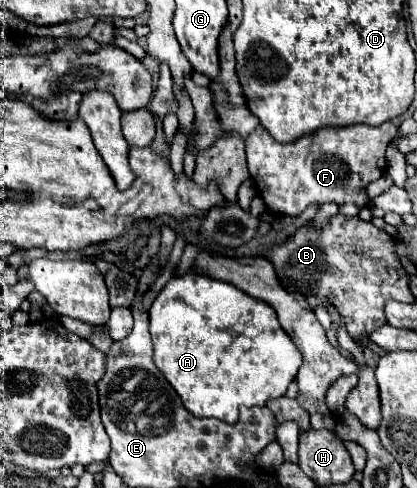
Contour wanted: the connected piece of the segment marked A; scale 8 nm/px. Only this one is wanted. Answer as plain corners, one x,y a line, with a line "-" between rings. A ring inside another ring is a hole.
186,273
182,277
172,277
164,285
150,307
150,335
156,367
164,373
194,417
214,417
236,423
240,407
262,407
268,399
282,397
302,365
298,347
294,347
294,341
278,327
278,317
268,303
206,275

